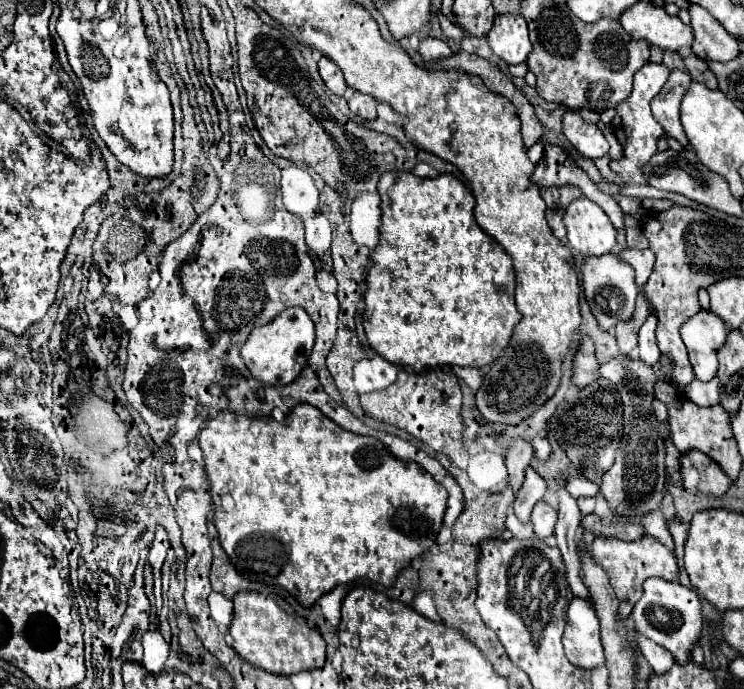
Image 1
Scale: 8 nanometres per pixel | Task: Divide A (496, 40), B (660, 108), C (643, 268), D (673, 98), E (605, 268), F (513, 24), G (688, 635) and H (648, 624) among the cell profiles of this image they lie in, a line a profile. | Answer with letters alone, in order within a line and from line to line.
A F
B D
C
E
G H

